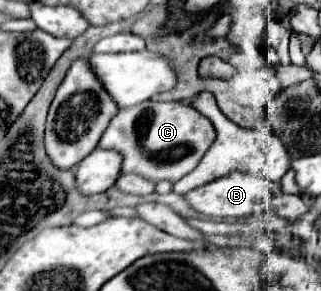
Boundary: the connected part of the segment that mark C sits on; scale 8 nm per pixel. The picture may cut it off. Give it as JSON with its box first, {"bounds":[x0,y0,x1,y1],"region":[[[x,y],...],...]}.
{"bounds":[100,100,216,182],"region":[[[146,100],[132,108],[122,108],[108,124],[100,148],[116,150],[124,156],[124,174],[140,174],[148,180],[178,182],[182,176],[192,172],[202,160],[206,150],[212,146],[216,130],[212,122],[196,112],[192,106],[182,102],[154,102]]]}

